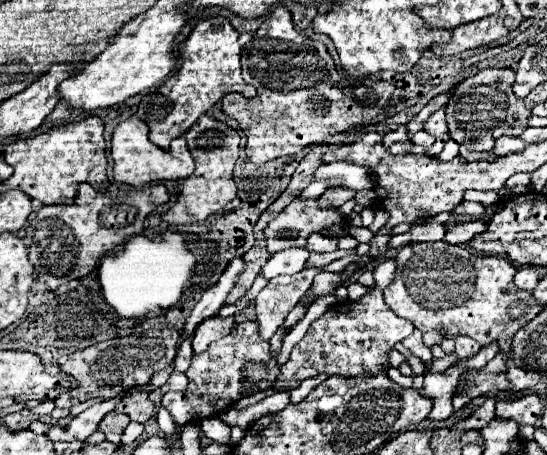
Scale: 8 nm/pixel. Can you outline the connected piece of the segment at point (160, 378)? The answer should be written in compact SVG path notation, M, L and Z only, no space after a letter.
M168 366L166 370L156 372L156 374L150 378L150 382L148 382L148 384L144 384L144 386L134 386L132 390L140 390L140 392L152 392L152 390L160 388L162 384L166 384L166 380L168 380L168 376L172 374L172 370L174 370L174 366Z

